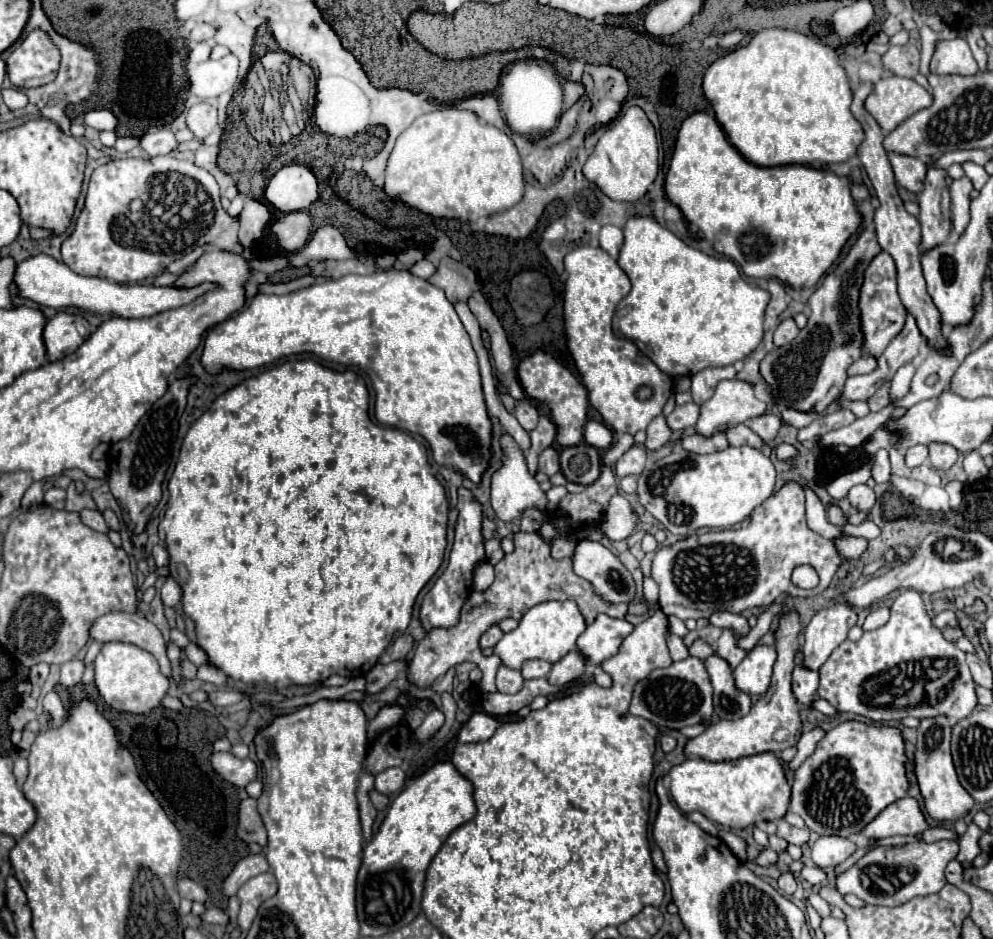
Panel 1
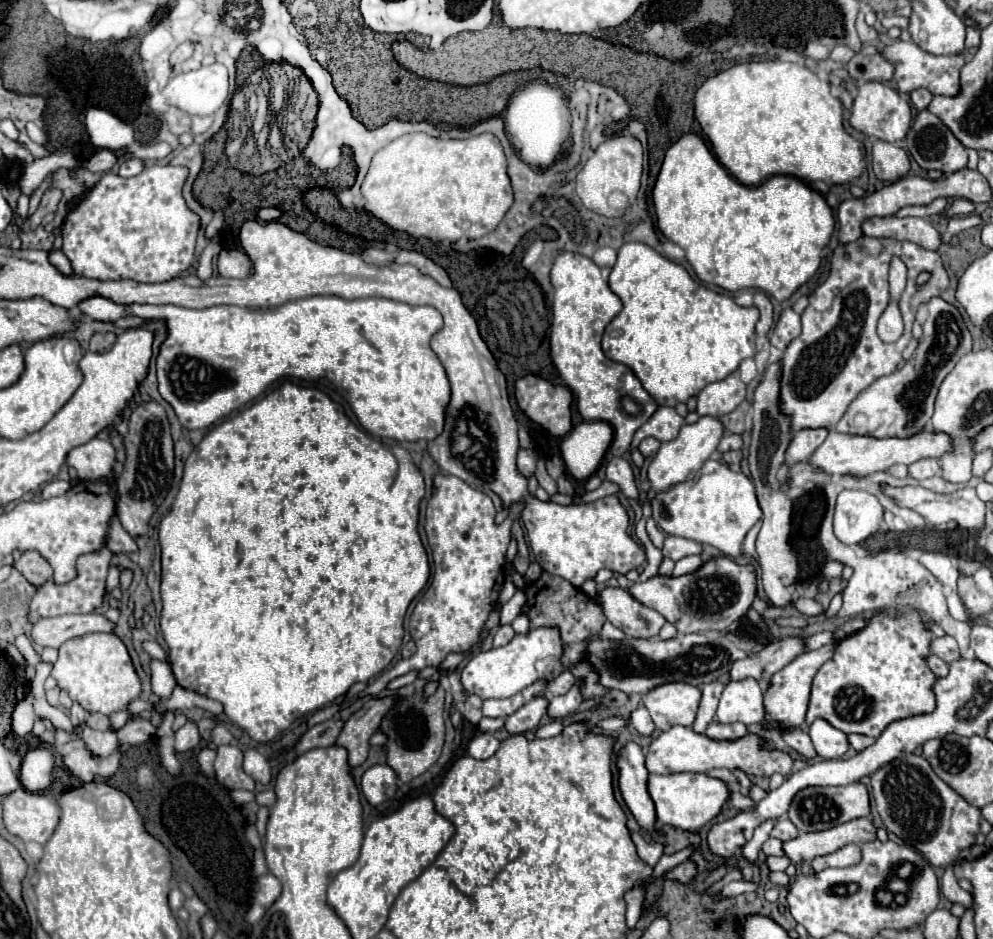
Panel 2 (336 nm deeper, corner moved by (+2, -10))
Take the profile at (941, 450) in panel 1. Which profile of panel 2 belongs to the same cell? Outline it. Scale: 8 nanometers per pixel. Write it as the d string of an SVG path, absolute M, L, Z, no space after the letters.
M922 458L922 460L916 460L914 464L908 466L908 474L916 480L924 480L924 478L932 478L940 472L938 468L938 460L936 458Z

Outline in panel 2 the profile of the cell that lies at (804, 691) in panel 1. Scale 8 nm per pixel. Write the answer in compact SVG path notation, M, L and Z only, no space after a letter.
M816 720L808 728L808 734L814 742L814 748L816 748L818 756L822 756L826 760L840 758L850 750L848 736L842 730L834 728L832 724L826 724L826 720Z

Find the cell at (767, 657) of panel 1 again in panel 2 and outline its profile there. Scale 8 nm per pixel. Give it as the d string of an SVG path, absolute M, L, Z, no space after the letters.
M740 680L734 684L726 684L716 718L722 724L742 722L746 726L760 724L764 720L764 706L762 706L762 690L756 680Z

